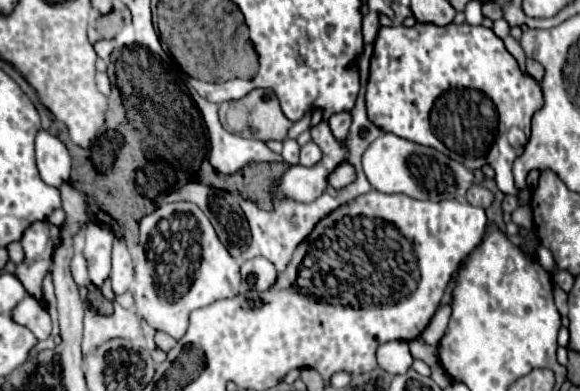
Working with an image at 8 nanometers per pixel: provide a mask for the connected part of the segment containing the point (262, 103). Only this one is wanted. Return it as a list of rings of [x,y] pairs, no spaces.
[[[252,90],[238,102],[222,104],[222,120],[228,122],[228,108],[240,108],[246,112],[246,128],[240,132],[246,138],[256,138],[262,142],[284,140],[292,122],[282,114],[280,104],[272,90]]]

